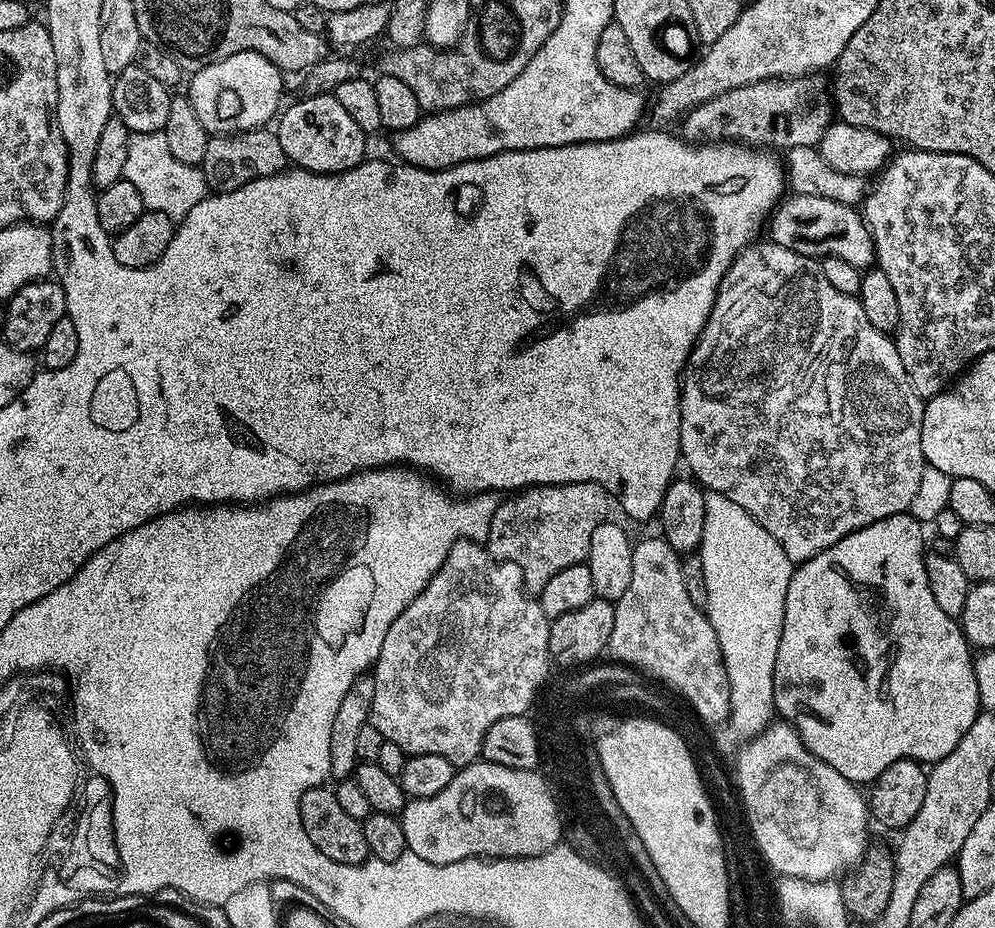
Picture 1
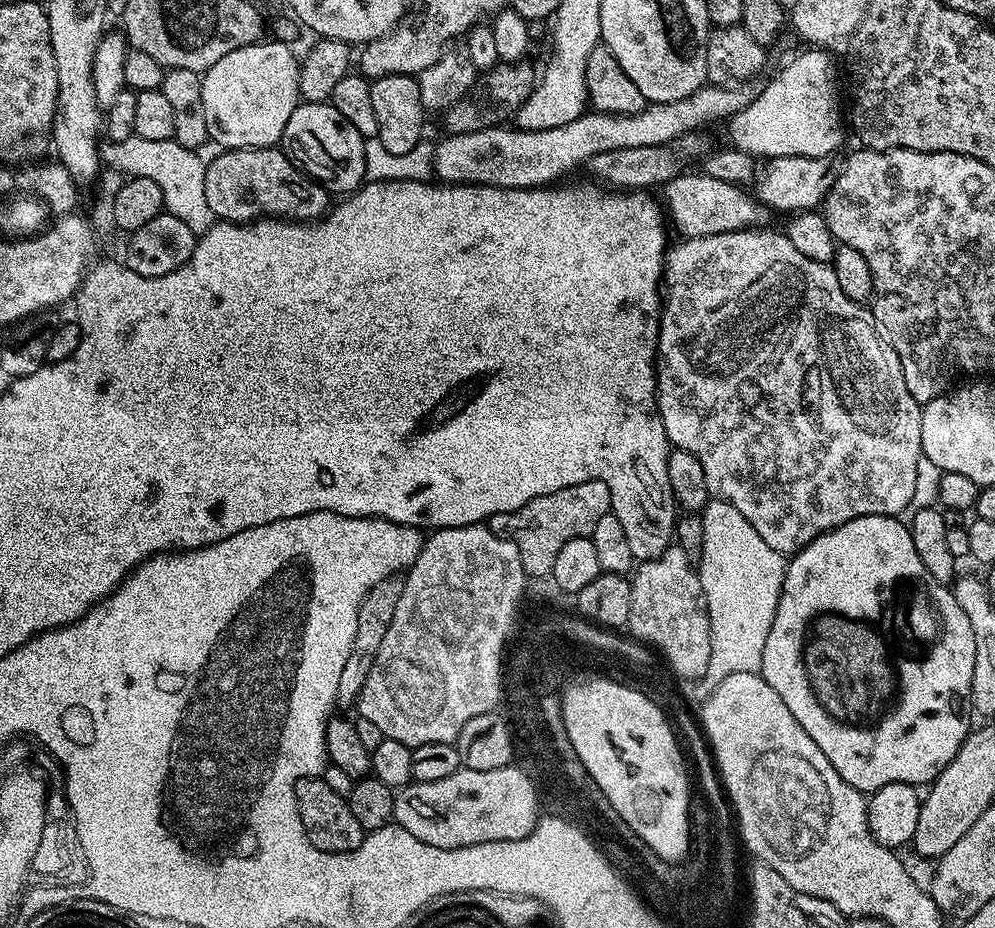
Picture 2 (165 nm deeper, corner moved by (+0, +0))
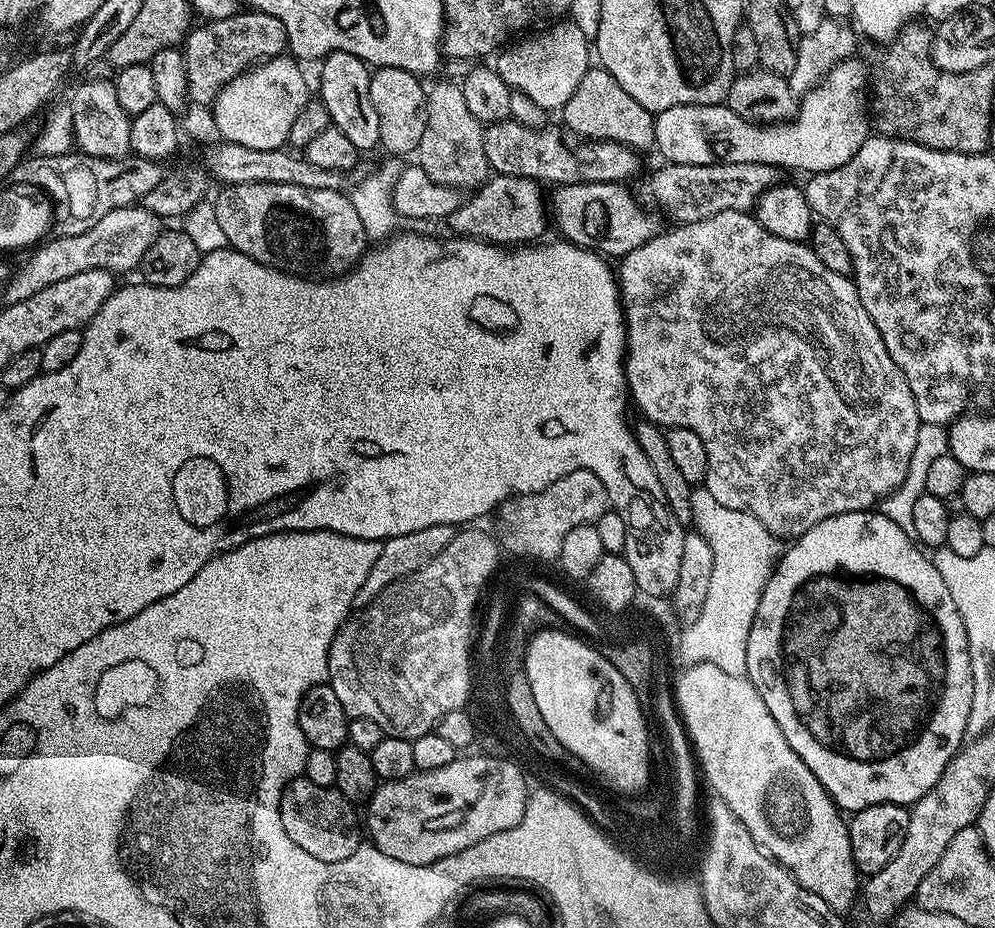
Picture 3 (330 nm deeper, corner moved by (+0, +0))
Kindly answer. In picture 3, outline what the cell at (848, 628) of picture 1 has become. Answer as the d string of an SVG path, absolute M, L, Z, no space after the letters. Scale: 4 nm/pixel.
M880 510L867 512L847 512L826 522L818 522L806 534L797 536L787 545L780 561L766 582L766 590L758 602L754 622L750 626L750 638L746 642L747 677L762 694L766 710L774 714L774 722L782 730L790 750L802 758L822 782L826 794L835 802L836 807L845 813L861 812L866 806L875 804L903 804L911 806L938 782L942 770L960 751L966 740L966 718L970 715L970 698L974 698L974 682L970 674L970 654L966 626L962 626L962 614L954 606L954 597L942 580L942 574L932 564L932 556L913 537L909 529L895 524Z

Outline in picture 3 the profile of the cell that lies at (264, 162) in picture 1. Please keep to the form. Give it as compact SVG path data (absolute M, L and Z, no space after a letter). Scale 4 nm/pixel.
M286 182L230 184L219 191L220 197L215 197L214 203L228 247L254 258L259 264L291 272L301 278L339 278L351 273L370 247L351 198L343 191L318 190Z

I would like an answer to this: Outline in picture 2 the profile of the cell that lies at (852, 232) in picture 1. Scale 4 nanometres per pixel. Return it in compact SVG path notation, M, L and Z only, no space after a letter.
M683 172L663 185L662 200L669 221L676 226L683 237L709 237L710 234L737 232L742 228L754 230L765 227L771 211L753 195L748 195L739 185L729 184L721 179L710 178L703 172Z

